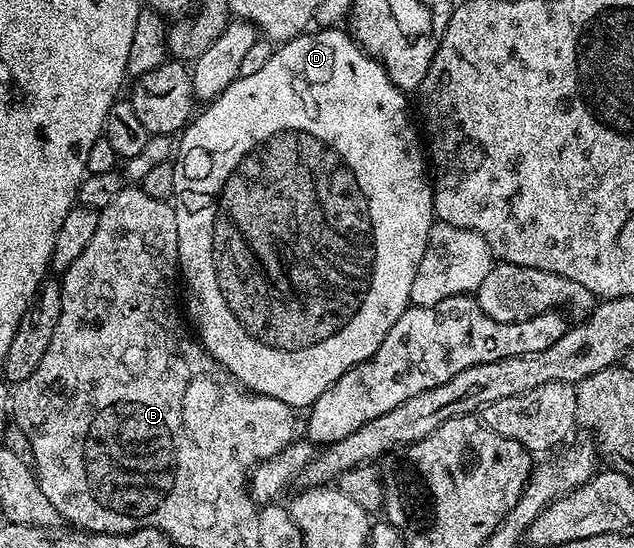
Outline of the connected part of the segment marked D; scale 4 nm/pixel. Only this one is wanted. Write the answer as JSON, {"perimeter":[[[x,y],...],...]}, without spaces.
{"perimeter":[[[321,28],[316,31],[318,34],[299,34],[290,42],[280,43],[259,72],[234,77],[233,83],[180,131],[181,155],[178,158],[176,155],[173,167],[175,192],[171,205],[179,232],[177,265],[183,283],[183,298],[189,301],[187,314],[191,322],[193,317],[196,337],[206,352],[240,386],[255,394],[283,400],[283,404],[294,408],[312,406],[323,392],[327,392],[327,388],[331,388],[331,384],[335,384],[335,380],[339,380],[339,376],[372,358],[379,344],[383,344],[391,324],[395,324],[395,320],[399,320],[411,305],[411,284],[415,284],[415,272],[419,260],[423,260],[427,236],[435,221],[427,154],[418,127],[415,122],[413,127],[409,119],[410,99],[409,102],[405,99],[408,98],[406,91],[400,90],[390,80],[380,62],[370,58],[342,30]]]}

